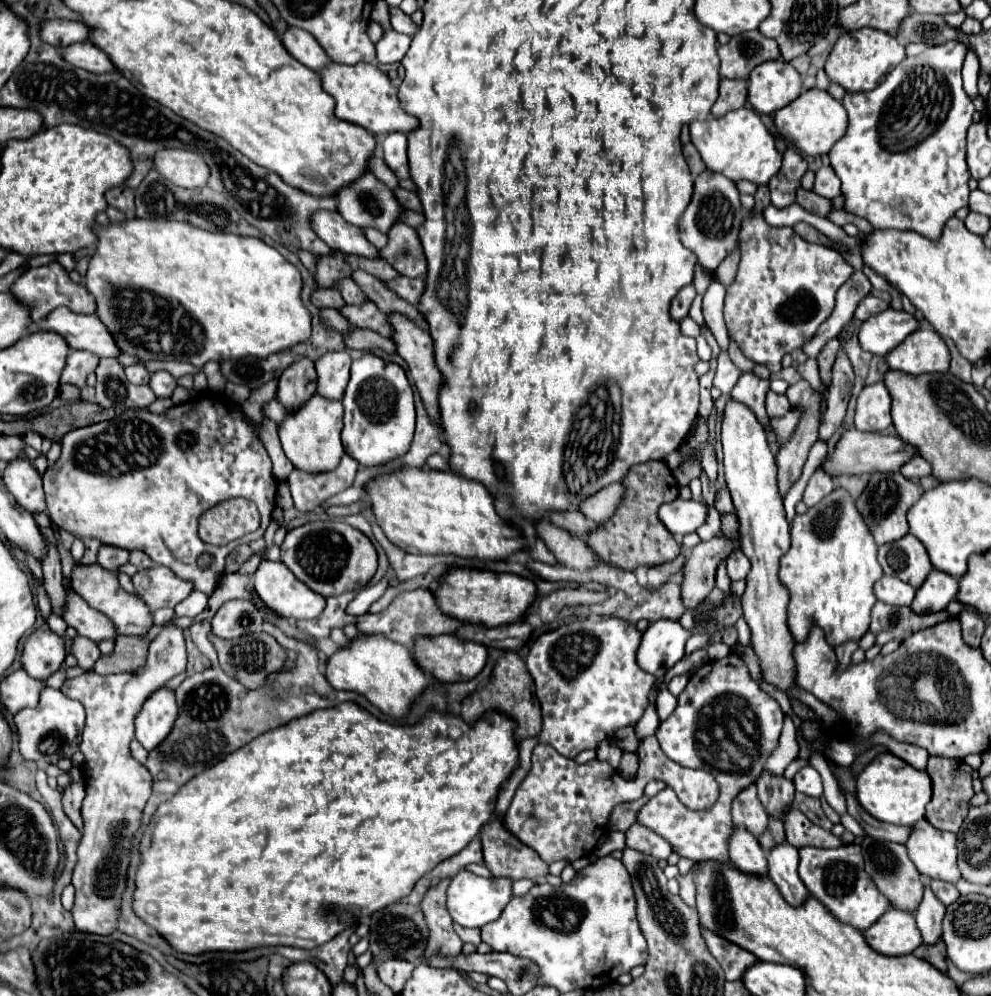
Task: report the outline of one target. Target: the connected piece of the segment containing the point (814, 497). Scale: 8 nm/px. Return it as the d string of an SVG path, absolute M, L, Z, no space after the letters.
M819 467L819 469L813 473L813 477L809 479L809 483L807 483L807 489L805 489L805 493L803 493L803 501L805 501L805 505L813 507L813 505L817 505L823 497L827 497L833 489L835 489L835 479L833 479L823 467Z

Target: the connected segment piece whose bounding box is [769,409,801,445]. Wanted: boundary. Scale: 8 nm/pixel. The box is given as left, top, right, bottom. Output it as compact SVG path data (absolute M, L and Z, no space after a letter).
M791 409L787 415L783 417L771 417L769 425L771 425L771 431L775 433L777 437L777 445L785 443L797 429L797 421L801 419L801 413L797 413L797 409Z

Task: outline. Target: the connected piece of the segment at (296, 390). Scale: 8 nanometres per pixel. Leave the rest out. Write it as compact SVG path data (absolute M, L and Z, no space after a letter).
M299 357L279 377L277 399L285 405L287 411L293 411L301 403L305 403L315 391L317 391L315 363L309 357Z

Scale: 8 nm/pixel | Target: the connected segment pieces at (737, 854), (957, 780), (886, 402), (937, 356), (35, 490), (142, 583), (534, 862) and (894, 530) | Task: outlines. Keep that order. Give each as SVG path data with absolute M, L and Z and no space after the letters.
M733 825L733 833L729 837L729 859L737 869L745 873L767 873L767 857L759 841L747 829L737 829L737 825Z
M929 757L927 763L927 773L933 781L933 799L927 805L927 813L925 819L943 831L951 831L957 833L963 819L967 817L969 811L969 801L975 795L973 787L971 787L971 769L967 763L963 763L961 759L949 759L949 757Z
M883 381L865 385L857 397L855 427L859 431L883 431L891 425L891 397Z
M925 327L911 333L887 355L891 369L899 369L911 375L945 373L949 371L949 361L951 353L941 335Z
M13 459L7 463L3 471L3 481L9 489L9 493L15 497L15 501L27 509L33 511L45 511L45 497L41 487L41 475L31 465L29 459Z
M165 567L139 571L137 575L133 575L133 587L151 611L157 611L161 607L175 607L193 591L191 583L181 581Z
M503 819L489 821L481 831L483 845L483 863L493 877L511 877L511 879L539 879L547 877L549 865L541 857L517 841L505 829Z
M895 471L871 473L869 485L865 487L865 491L857 499L857 509L859 509L865 525L869 525L869 531L873 533L873 539L877 545L897 541L909 533L905 513L921 495L923 495L923 487L913 483L911 479L903 477L901 473L895 473Z

